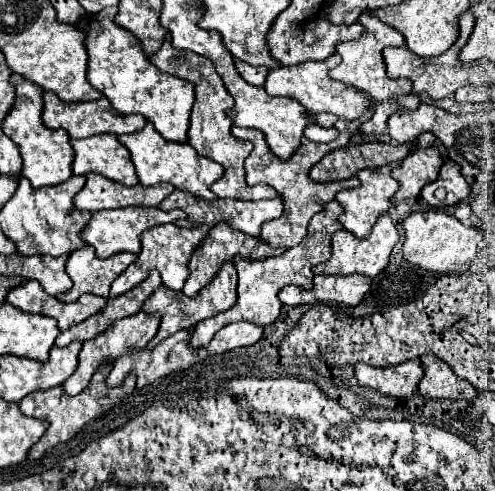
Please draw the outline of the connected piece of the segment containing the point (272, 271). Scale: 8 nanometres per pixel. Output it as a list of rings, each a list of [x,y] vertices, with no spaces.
[[[339,201],[327,203],[323,211],[313,215],[313,219],[309,223],[307,237],[297,247],[287,249],[283,255],[277,255],[277,257],[271,257],[271,259],[261,259],[261,261],[243,259],[241,255],[235,257],[235,267],[237,267],[237,273],[239,273],[237,303],[229,311],[223,311],[219,315],[211,317],[211,319],[205,319],[205,321],[197,323],[197,327],[193,329],[191,345],[193,347],[205,347],[207,341],[211,341],[211,337],[223,325],[233,323],[233,321],[253,321],[253,323],[259,323],[261,327],[267,327],[269,323],[273,323],[279,317],[279,311],[281,311],[281,301],[279,301],[277,293],[285,285],[311,287],[311,283],[313,283],[311,267],[315,267],[315,265],[329,259],[329,255],[331,255],[331,235],[341,229],[341,223],[339,223],[341,213],[343,213],[343,207],[341,207]]]

